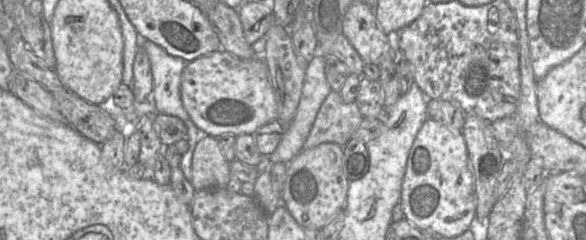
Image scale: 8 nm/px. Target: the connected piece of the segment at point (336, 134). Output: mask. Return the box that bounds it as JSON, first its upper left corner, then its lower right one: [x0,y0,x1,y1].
[303,91,363,150]

